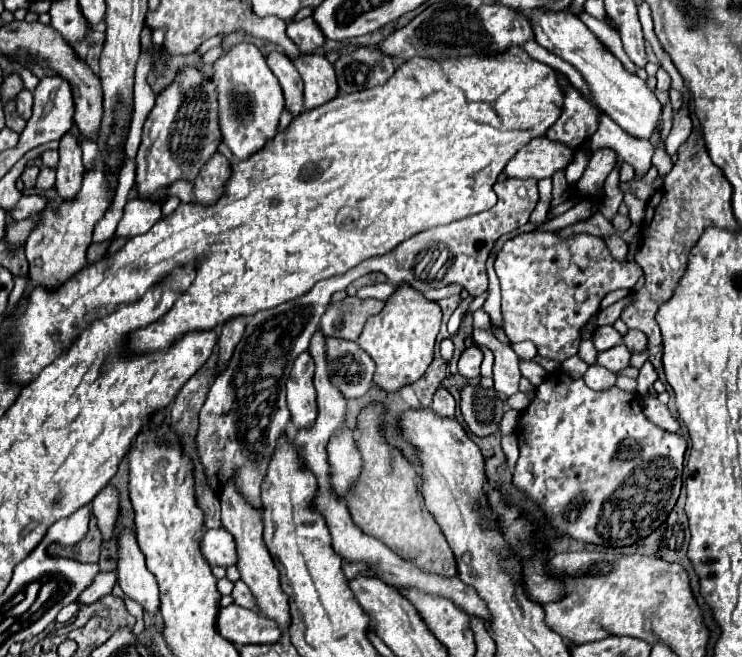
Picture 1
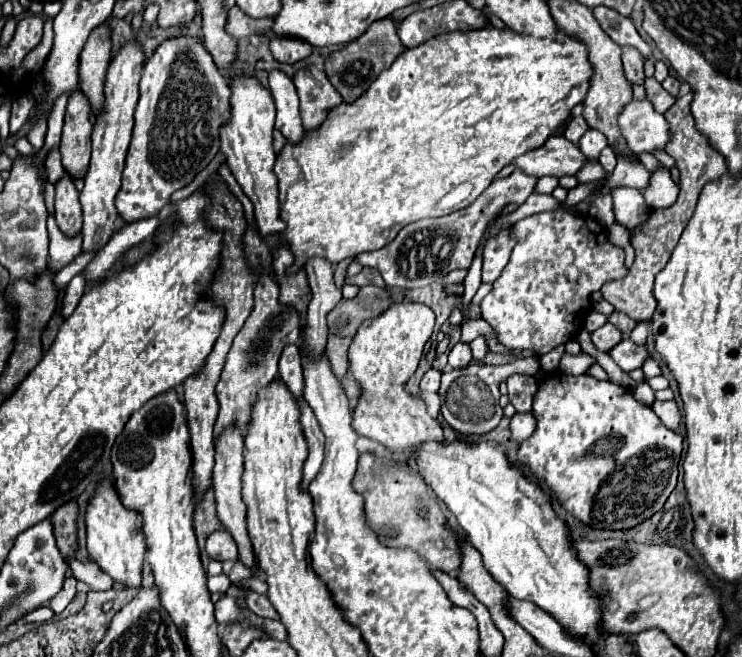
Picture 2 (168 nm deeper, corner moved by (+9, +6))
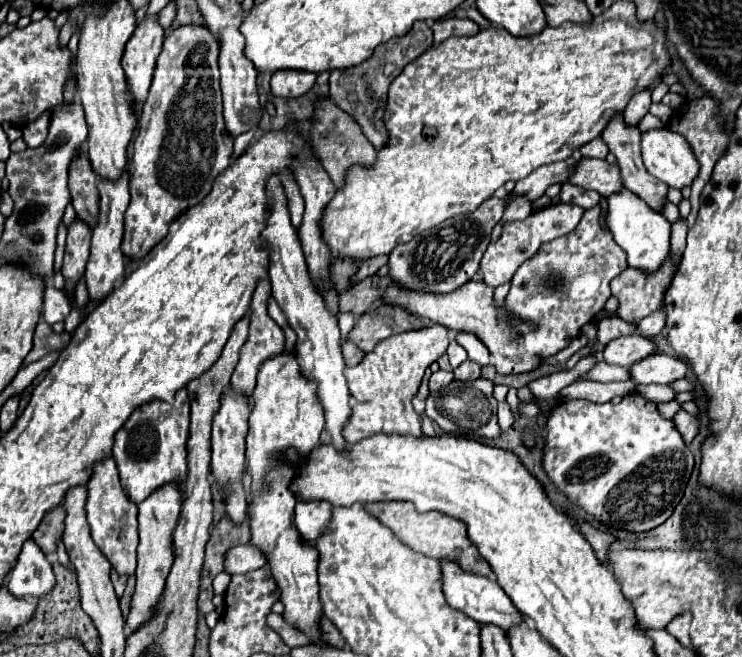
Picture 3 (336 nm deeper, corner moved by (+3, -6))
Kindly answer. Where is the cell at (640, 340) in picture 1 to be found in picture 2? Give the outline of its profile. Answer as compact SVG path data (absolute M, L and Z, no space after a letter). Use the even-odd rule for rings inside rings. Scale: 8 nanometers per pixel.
M616 310L608 316L608 322L614 324L624 336L630 336L632 328L636 326L636 322L634 322L630 316L626 316L626 314L622 314L622 312L616 312Z

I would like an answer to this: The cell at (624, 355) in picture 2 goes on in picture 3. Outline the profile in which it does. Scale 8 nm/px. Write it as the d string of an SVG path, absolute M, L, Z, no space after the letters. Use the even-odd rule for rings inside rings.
M652 354L630 366L636 384L670 384L686 376L686 364L668 354Z

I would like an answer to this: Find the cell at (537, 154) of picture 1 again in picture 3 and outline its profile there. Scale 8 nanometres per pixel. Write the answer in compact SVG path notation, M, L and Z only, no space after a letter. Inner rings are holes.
M584 156L576 162L566 182L586 190L596 190L602 196L610 196L622 188L618 164L608 164L606 160L592 160Z

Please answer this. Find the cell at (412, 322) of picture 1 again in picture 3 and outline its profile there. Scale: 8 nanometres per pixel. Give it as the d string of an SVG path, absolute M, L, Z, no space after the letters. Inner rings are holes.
M440 324L400 332L380 340L360 364L346 368L344 376L348 380L350 394L360 402L352 408L352 420L348 422L348 428L344 428L344 438L348 444L356 444L374 434L404 434L414 438L424 436L420 416L412 408L412 398L418 392L426 368L446 352L450 338L450 330Z

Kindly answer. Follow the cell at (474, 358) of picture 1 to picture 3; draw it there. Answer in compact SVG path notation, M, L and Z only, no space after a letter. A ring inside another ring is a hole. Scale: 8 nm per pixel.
M466 360L458 368L454 368L454 376L456 380L476 380L476 376L480 376L480 366L472 360Z

